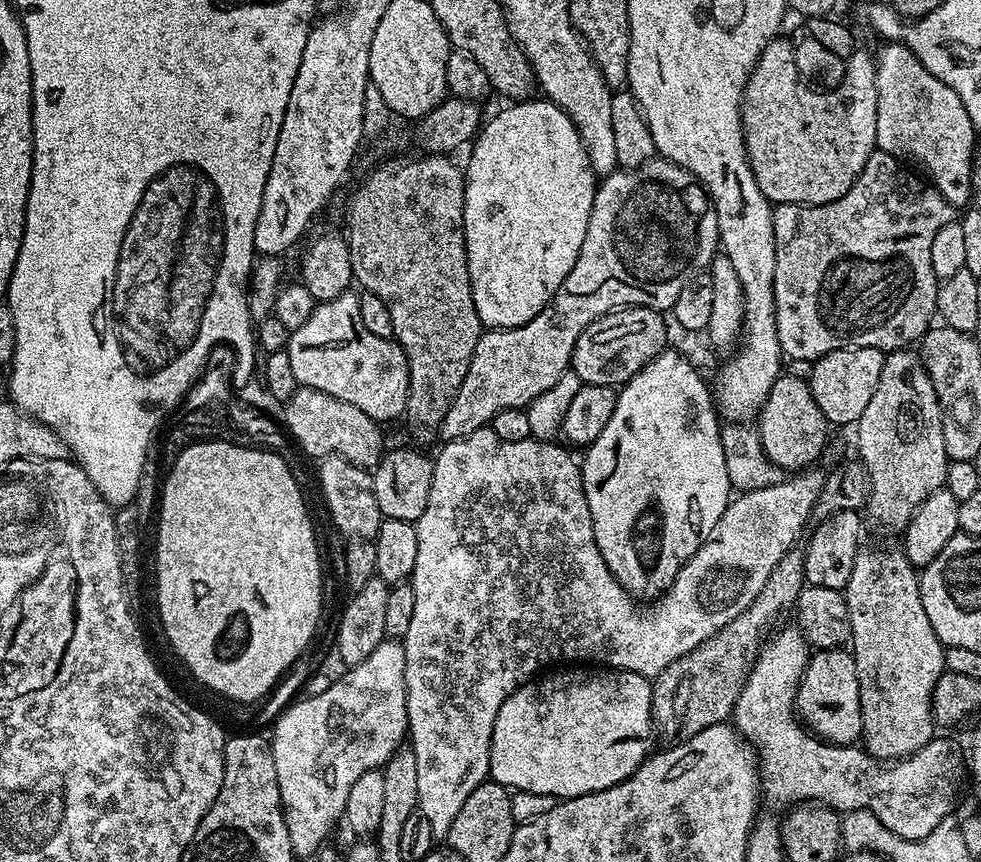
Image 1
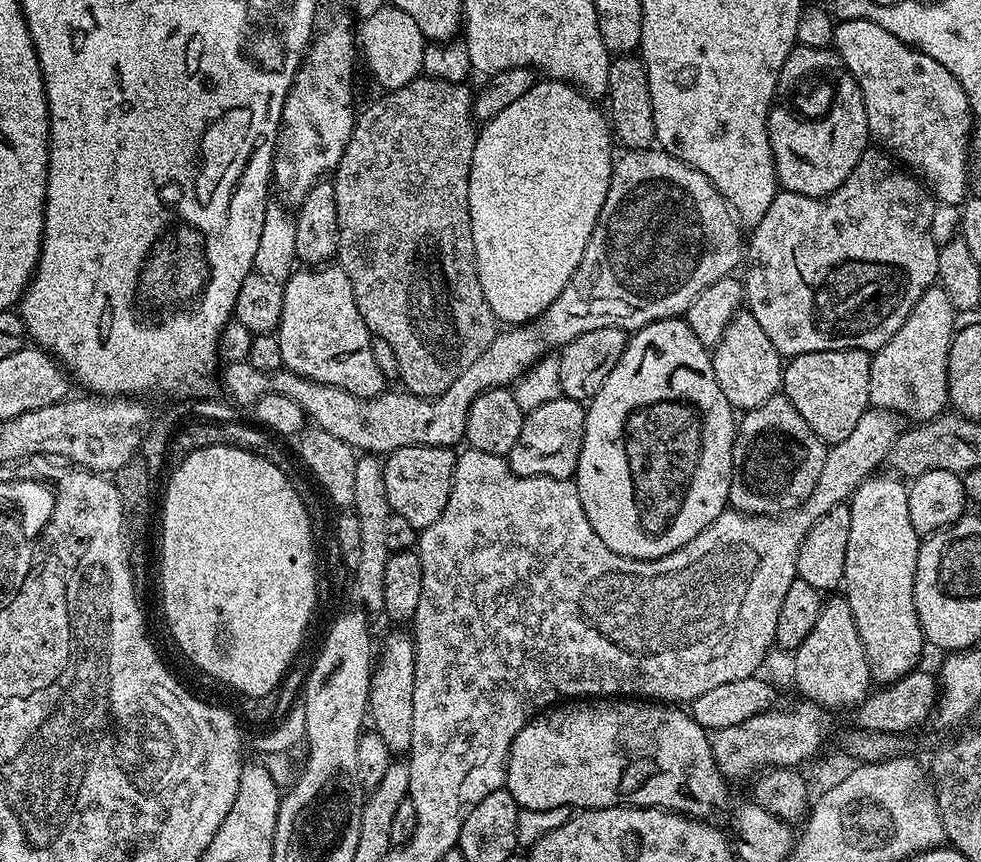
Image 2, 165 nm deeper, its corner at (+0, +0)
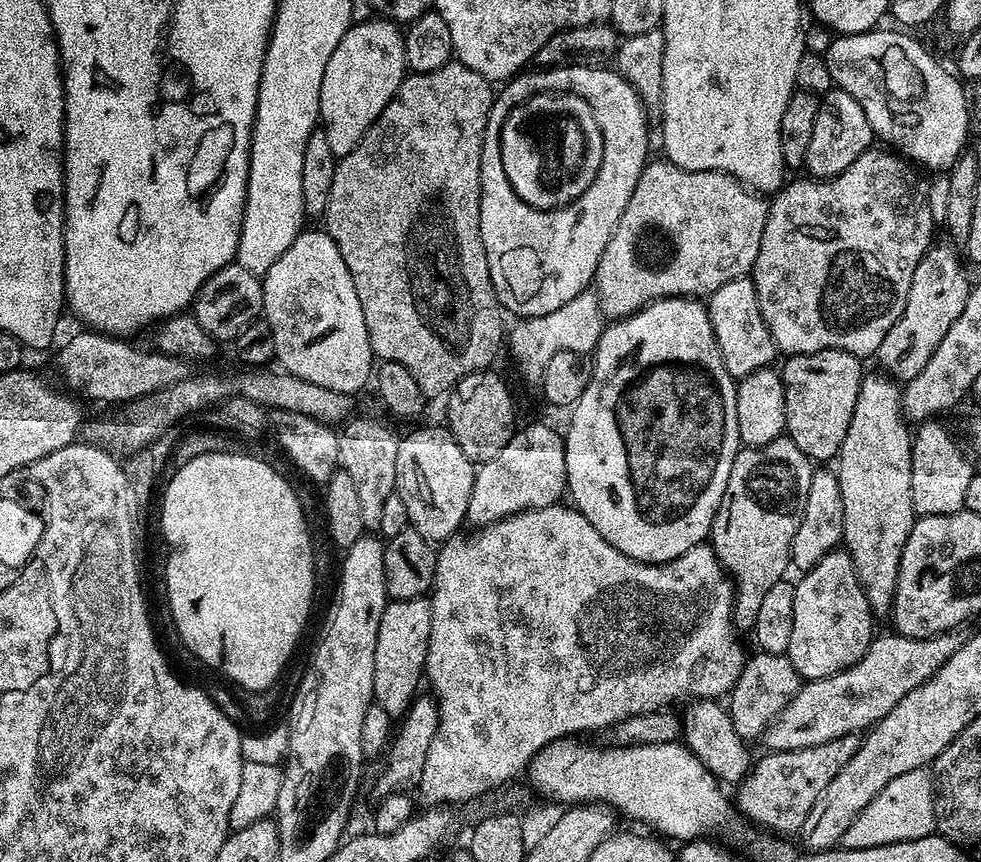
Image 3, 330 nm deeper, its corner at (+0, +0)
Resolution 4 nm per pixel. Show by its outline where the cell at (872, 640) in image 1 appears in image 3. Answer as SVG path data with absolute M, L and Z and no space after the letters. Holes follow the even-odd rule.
M865 375L858 390L858 402L854 406L854 418L850 418L850 430L840 447L838 475L842 510L844 511L843 547L854 562L854 571L872 608L873 617L887 617L896 596L898 566L906 538L918 517L912 505L912 436L904 413L900 411L900 393L897 381L887 375Z

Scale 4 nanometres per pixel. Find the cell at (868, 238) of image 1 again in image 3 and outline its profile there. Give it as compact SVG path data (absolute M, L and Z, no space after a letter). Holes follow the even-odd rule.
M873 146L863 152L854 162L850 162L850 166L846 166L846 170L842 170L840 176L834 176L830 180L803 178L804 180L796 180L793 184L791 181L785 183L784 187L771 197L766 214L766 224L758 246L758 256L754 258L754 266L750 275L758 290L758 306L762 310L762 318L770 330L772 341L776 343L776 347L781 353L797 356L827 348L837 348L843 352L849 352L851 356L875 357L876 351L882 346L882 338L886 338L886 334L890 334L890 326L894 326L894 322L898 322L898 318L906 306L914 270L918 270L918 262L922 262L922 258L934 243L934 237L932 237L934 225L928 205L928 188L925 181L924 184L920 181L920 176L916 173L919 171L905 157L895 151L879 147Z

